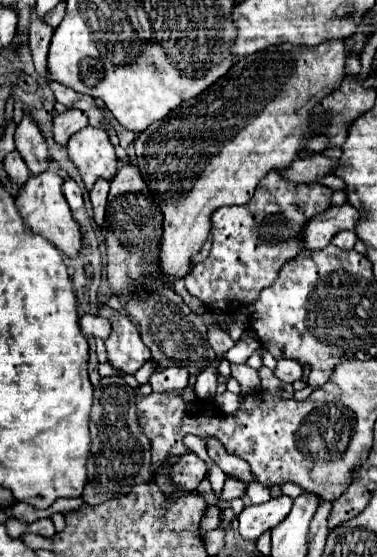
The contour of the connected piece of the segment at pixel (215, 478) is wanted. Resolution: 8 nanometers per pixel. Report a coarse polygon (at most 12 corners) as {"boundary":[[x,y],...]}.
{"boundary":[[213,462],[208,479],[215,495],[221,500],[221,490],[227,476]]}

